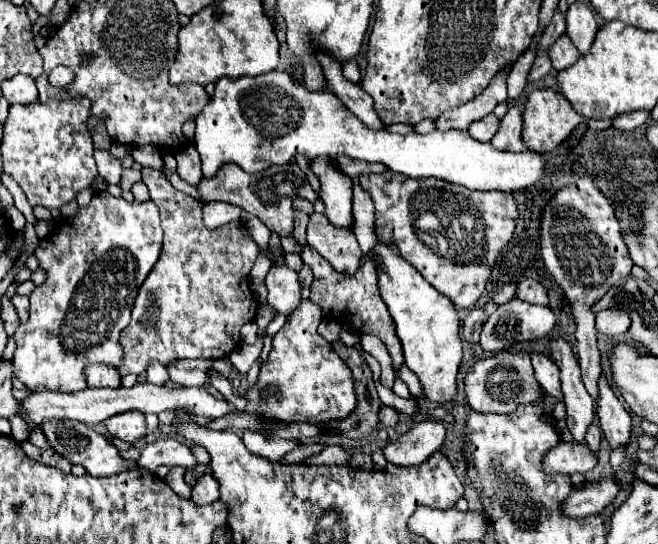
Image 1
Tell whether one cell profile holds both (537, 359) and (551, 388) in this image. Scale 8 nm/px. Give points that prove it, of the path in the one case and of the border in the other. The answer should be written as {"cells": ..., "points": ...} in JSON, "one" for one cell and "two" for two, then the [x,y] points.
{"cells":"one","points":[[538,366]]}

